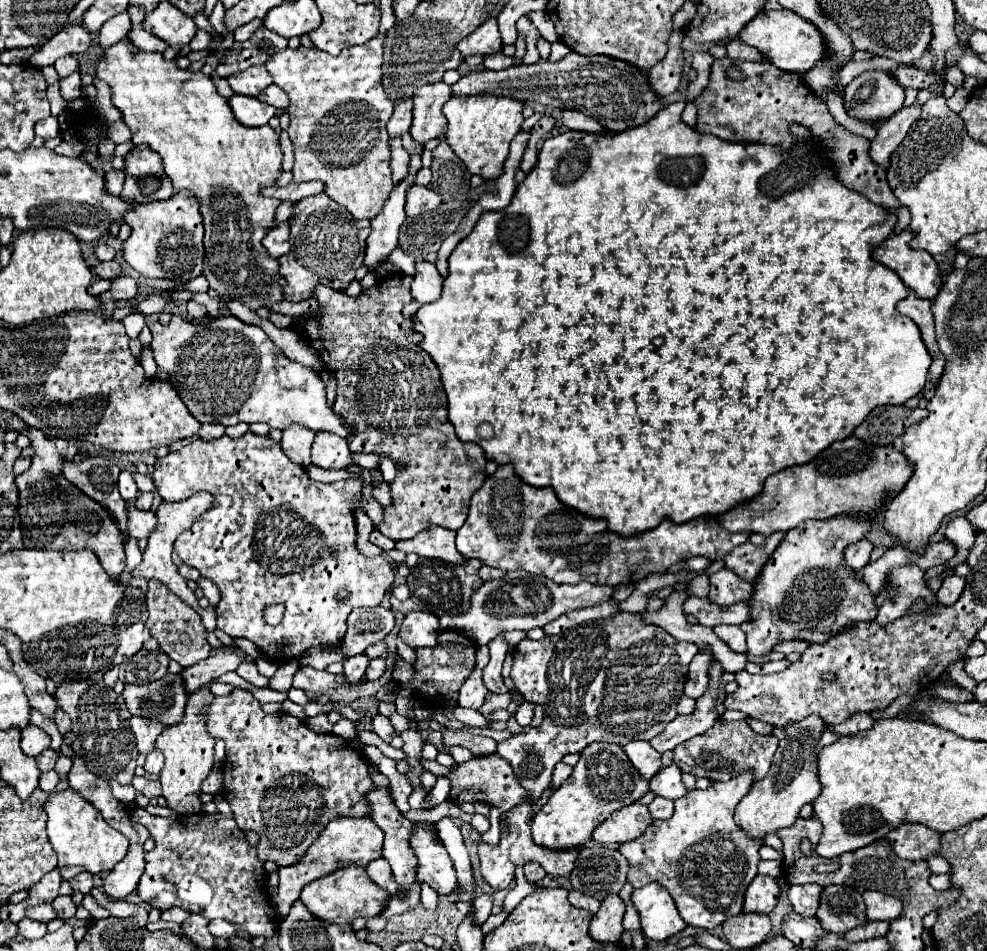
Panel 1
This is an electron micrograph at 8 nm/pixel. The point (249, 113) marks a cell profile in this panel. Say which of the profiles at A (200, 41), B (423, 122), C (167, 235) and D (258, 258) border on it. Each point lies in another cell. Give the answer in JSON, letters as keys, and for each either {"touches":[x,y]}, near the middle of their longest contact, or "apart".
{"A":"apart","B":"apart","C":"apart","D":{"touches":[239,121]}}

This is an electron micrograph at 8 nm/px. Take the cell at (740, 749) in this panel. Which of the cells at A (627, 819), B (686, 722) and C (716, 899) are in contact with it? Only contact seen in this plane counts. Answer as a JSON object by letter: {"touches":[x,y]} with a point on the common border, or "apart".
{"A":"apart","B":{"touches":[698,734]},"C":{"touches":[725,780]}}

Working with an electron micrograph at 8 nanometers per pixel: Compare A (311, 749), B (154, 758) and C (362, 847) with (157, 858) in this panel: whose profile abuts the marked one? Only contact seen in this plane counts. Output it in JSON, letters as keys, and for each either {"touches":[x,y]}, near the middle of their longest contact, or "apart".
{"A":{"touches":[238,825]},"B":"apart","C":{"touches":[271,903]}}

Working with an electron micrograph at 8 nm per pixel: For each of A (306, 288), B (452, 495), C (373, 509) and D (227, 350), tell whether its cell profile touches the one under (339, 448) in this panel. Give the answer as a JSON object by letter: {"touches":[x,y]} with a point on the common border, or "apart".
{"A":"apart","B":{"touches":[348,445]},"C":"apart","D":{"touches":[333,432]}}

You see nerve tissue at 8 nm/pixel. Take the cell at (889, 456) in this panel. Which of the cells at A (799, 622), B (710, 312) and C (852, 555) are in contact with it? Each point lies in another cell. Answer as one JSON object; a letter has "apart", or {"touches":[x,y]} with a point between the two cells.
{"A":{"touches":[830,518]},"B":{"touches":[779,471]},"C":"apart"}

